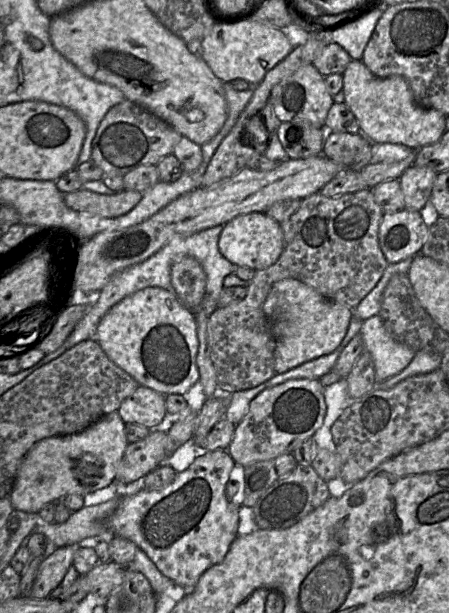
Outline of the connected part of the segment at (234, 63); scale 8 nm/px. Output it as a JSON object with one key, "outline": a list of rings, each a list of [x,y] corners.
{"outline":[[[252,19],[230,25],[213,24],[210,32],[201,39],[201,45],[202,58],[221,81],[242,79],[254,86],[293,50],[281,29]]]}

